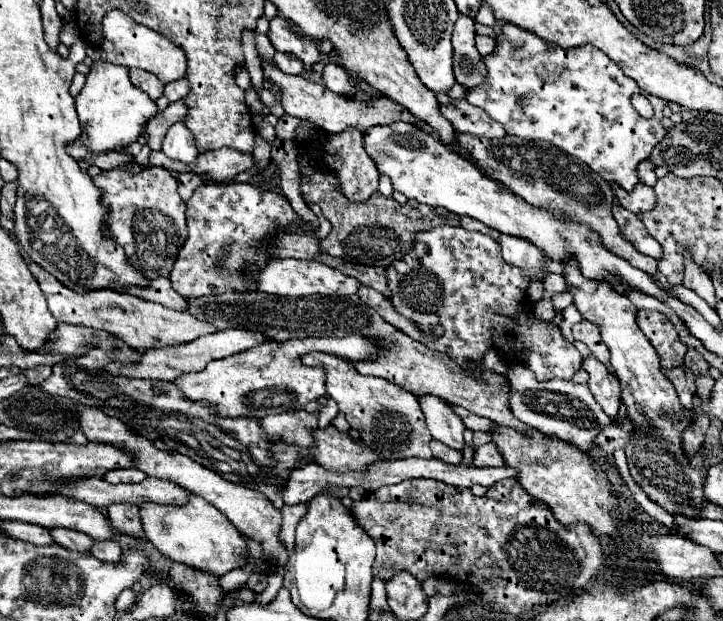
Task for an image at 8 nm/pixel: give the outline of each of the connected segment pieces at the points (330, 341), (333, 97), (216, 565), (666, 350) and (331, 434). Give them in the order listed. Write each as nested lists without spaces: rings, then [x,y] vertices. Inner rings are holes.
[[[344,336],[344,338],[292,338],[286,342],[266,340],[252,350],[244,350],[240,354],[210,362],[202,372],[196,374],[180,374],[176,378],[176,386],[186,394],[188,400],[206,400],[212,404],[214,414],[220,418],[264,418],[268,414],[292,412],[306,406],[310,400],[322,398],[326,394],[324,372],[318,368],[306,368],[300,364],[300,354],[306,352],[326,352],[340,358],[350,358],[352,362],[370,360],[376,356],[376,344],[370,338]]]
[[[260,58],[260,64],[262,64],[262,72],[264,72],[264,78],[268,78],[272,82],[274,88],[278,88],[280,92],[280,100],[282,100],[282,106],[286,110],[286,114],[290,116],[296,116],[300,120],[308,120],[312,124],[316,124],[318,128],[322,130],[328,130],[328,132],[342,132],[350,126],[354,128],[360,128],[362,132],[370,126],[376,126],[376,124],[392,124],[392,122],[398,122],[398,120],[404,120],[404,122],[412,122],[416,126],[420,126],[422,130],[426,130],[428,134],[432,134],[434,138],[438,138],[438,134],[424,122],[416,120],[406,108],[402,108],[400,104],[392,102],[390,98],[382,96],[382,94],[376,94],[376,102],[374,104],[366,104],[366,102],[358,102],[358,100],[350,100],[346,96],[340,96],[340,94],[334,94],[330,92],[328,88],[324,88],[322,84],[318,82],[312,82],[312,80],[306,80],[304,76],[290,76],[290,74],[284,74],[280,72],[280,68],[276,68],[274,64],[276,62],[268,62],[268,60],[262,60]]]
[[[190,494],[184,506],[138,506],[146,538],[170,560],[210,574],[226,574],[246,564],[246,540],[228,518],[204,498]]]
[[[638,310],[638,326],[658,352],[662,368],[674,368],[682,364],[688,348],[680,342],[678,332],[662,312]]]
[[[334,426],[316,430],[314,438],[316,438],[314,462],[328,470],[334,472],[364,470],[368,464],[380,460],[378,456],[372,454],[370,448],[352,442],[352,438],[346,432],[338,432]]]

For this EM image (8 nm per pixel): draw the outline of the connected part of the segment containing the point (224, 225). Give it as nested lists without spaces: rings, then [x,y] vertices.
[[[202,184],[186,202],[188,238],[174,262],[170,282],[184,296],[220,294],[228,290],[254,290],[254,284],[242,276],[248,262],[264,266],[270,256],[258,250],[258,242],[268,240],[276,230],[298,220],[282,194],[252,184]]]

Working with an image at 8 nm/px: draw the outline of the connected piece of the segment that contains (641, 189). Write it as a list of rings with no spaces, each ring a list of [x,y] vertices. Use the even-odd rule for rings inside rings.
[[[616,182],[612,184],[612,192],[616,194],[618,202],[626,208],[626,210],[632,210],[634,214],[642,214],[650,208],[654,208],[656,204],[656,196],[654,196],[654,190],[646,184],[636,184],[632,192],[626,192],[622,186],[616,186]]]

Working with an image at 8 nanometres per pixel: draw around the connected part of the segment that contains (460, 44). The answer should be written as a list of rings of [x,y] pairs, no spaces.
[[[460,16],[454,24],[452,46],[454,46],[454,76],[456,82],[462,84],[466,90],[472,86],[480,86],[486,78],[484,58],[476,50],[474,44],[474,20],[468,16]]]

